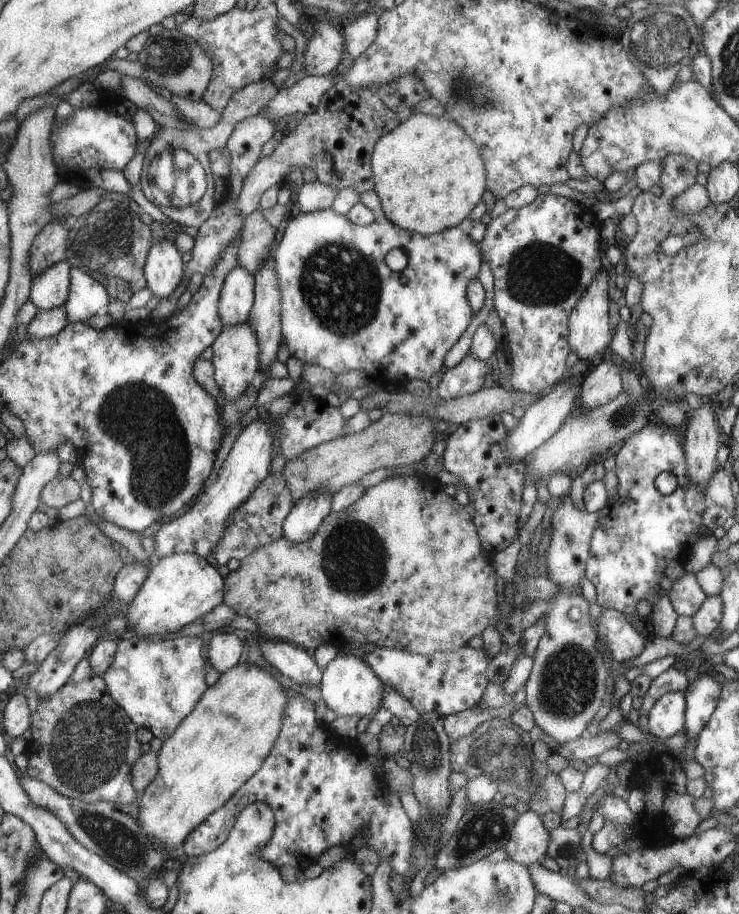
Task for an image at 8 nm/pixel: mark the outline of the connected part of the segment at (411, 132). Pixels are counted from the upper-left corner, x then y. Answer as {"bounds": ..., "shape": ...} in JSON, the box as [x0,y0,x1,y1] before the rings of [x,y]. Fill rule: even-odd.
{"bounds":[370,113,486,235],"shape":[[[416,113],[374,142],[370,167],[381,210],[403,230],[432,235],[458,225],[481,200],[486,170],[470,136],[449,118]]]}

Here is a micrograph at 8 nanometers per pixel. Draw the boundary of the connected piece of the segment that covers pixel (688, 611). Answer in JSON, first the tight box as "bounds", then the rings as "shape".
{"bounds":[667,572,706,617],"shape":[[[685,572],[682,578],[672,581],[671,588],[667,591],[673,610],[677,615],[686,617],[692,617],[706,597],[697,584],[696,576],[690,572]]]}

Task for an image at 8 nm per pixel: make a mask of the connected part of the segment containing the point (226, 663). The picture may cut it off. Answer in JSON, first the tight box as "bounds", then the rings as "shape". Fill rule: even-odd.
{"bounds":[208,632,243,674],"shape":[[[215,632],[211,637],[208,647],[208,661],[220,674],[230,669],[241,656],[243,644],[235,634],[229,632]]]}

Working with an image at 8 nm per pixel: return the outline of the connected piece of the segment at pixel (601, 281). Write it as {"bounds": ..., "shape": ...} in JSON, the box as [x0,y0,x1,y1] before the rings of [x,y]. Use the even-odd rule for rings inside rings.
{"bounds":[569,270,612,363],"shape":[[[598,270],[586,286],[585,292],[578,298],[577,304],[571,309],[569,316],[569,338],[571,350],[575,351],[578,360],[593,363],[597,358],[607,353],[609,341],[612,334],[609,334],[609,316],[607,316],[607,276],[603,270]]]}

